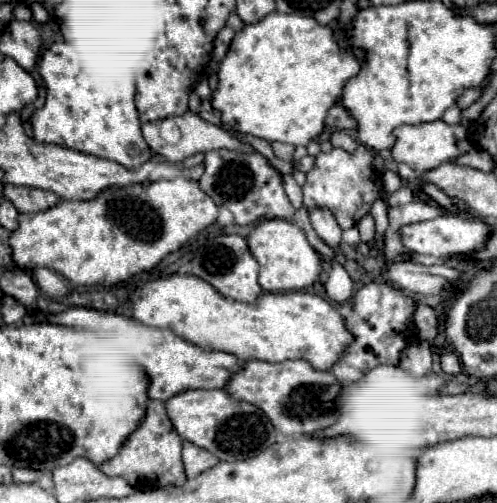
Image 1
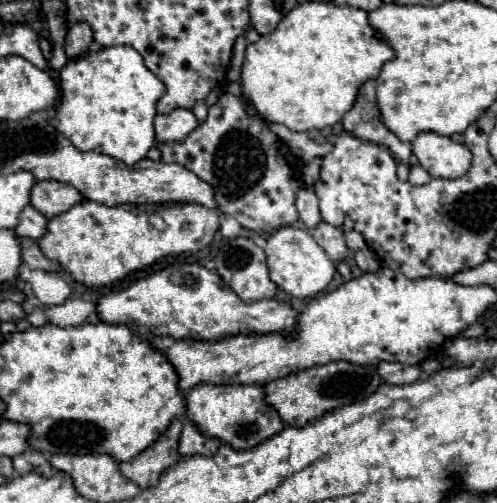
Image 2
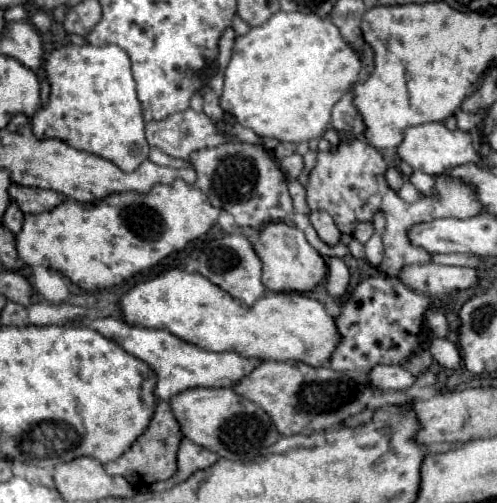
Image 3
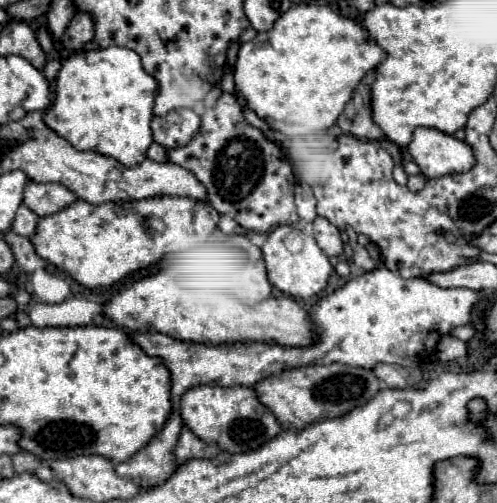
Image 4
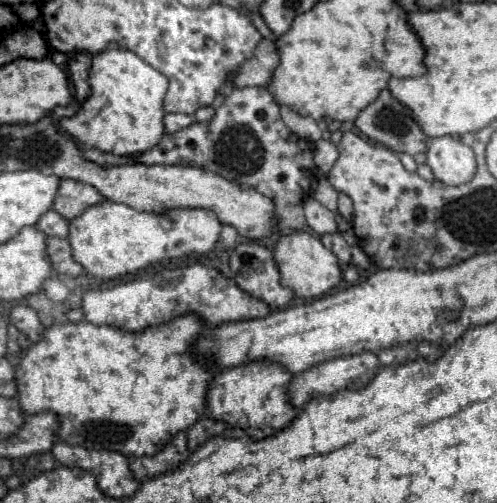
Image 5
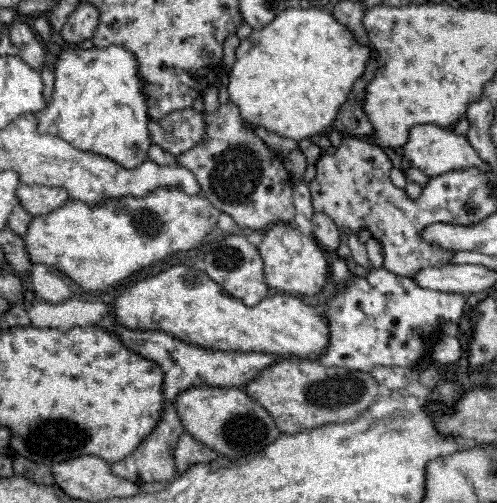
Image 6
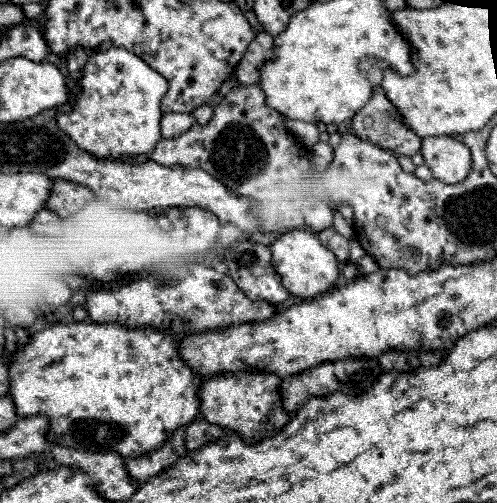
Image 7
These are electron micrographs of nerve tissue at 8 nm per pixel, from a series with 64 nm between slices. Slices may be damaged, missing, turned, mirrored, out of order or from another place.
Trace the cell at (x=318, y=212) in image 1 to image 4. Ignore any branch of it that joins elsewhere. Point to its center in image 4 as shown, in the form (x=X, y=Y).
(x=330, y=240)

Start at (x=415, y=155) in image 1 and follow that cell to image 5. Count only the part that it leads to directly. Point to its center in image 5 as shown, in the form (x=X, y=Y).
(x=453, y=163)

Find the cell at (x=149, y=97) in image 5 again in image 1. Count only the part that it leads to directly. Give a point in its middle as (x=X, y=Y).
(x=90, y=107)

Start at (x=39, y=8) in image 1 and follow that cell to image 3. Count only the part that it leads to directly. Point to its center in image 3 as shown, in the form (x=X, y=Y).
(x=41, y=21)

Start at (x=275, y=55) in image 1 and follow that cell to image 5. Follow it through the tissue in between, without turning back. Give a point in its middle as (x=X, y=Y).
(x=335, y=61)

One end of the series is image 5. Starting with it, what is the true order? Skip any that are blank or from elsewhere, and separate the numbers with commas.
5, 7, 2, 4, 6, 3, 1

